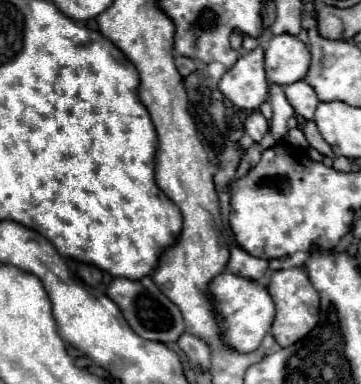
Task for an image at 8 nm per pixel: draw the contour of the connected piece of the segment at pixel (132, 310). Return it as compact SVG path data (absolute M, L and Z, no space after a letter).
M144 276L142 280L128 280L128 278L114 278L104 294L114 300L114 304L118 304L118 308L124 314L124 320L130 324L130 328L146 338L146 340L156 340L156 342L176 342L182 334L184 334L184 320L182 314L178 310L178 306L168 300L158 286L154 284L154 280L150 276Z

